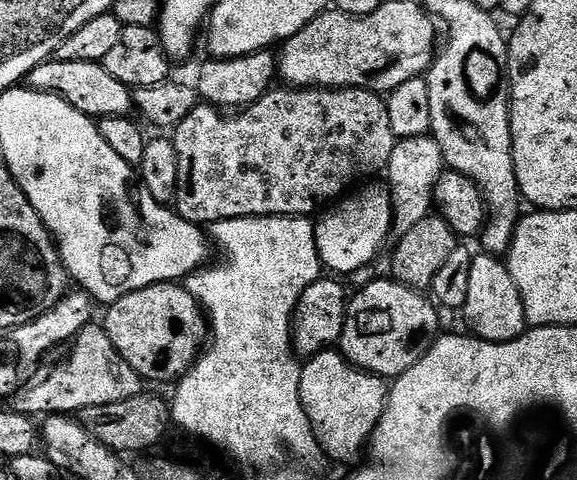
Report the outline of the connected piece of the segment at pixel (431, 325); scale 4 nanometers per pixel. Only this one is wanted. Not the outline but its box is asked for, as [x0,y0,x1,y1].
[337,277,440,380]

